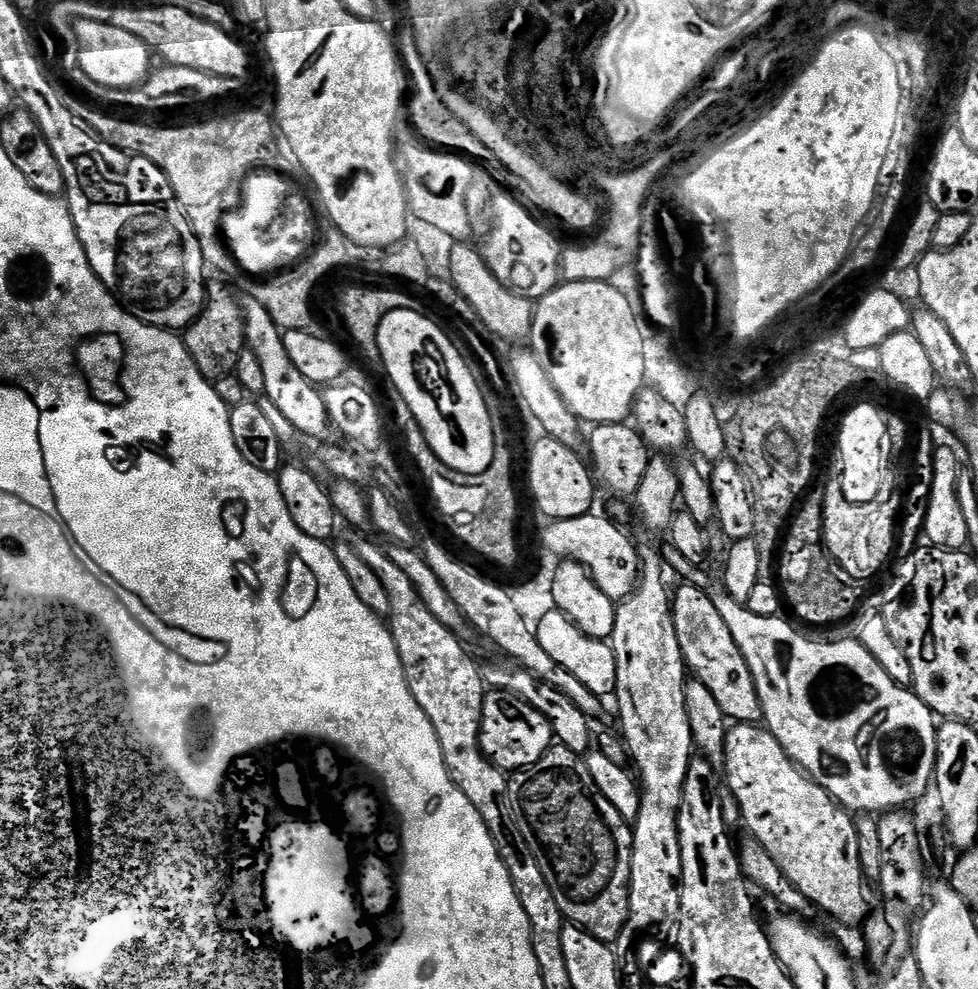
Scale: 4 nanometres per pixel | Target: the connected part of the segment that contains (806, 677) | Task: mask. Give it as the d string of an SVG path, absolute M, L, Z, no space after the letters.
M716 582L710 586L707 585L706 591L714 602L714 610L718 610L718 614L722 614L722 622L726 622L734 642L738 642L738 650L742 650L742 658L746 658L746 666L750 668L760 705L764 711L763 723L772 736L778 740L788 757L802 768L811 780L818 782L818 786L822 786L822 790L826 790L826 794L833 796L839 807L847 808L853 814L883 814L896 809L907 809L915 800L922 799L927 792L929 795L930 785L936 774L938 720L934 713L916 696L911 687L896 684L894 678L890 678L890 674L886 674L886 670L882 670L882 666L878 666L878 662L874 662L874 654L870 654L870 650L866 650L866 646L862 646L855 638L849 638L849 640L811 640L810 637L803 636L795 628L795 626L797 627L795 623L792 623L793 625L787 624L783 620L783 615L763 617L761 614L752 613L747 606L734 602L734 598L730 598L723 583Z

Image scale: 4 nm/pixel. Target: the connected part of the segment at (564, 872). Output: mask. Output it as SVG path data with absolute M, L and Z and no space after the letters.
M559 746L549 748L548 753L538 762L534 762L528 768L521 768L520 771L511 773L508 781L508 809L514 818L514 826L521 828L526 836L530 854L534 854L534 858L542 870L542 878L546 878L546 886L550 886L550 894L554 894L554 902L558 902L558 910L564 915L565 921L569 925L583 928L594 938L601 940L603 944L615 945L615 940L624 936L624 924L628 920L628 879L630 878L630 858L632 857L632 828L629 821L624 820L622 814L618 814L618 810L614 810L614 806L610 806L610 802L606 802L606 798L600 793L598 786L594 786L594 778L590 774L587 763L568 748Z

